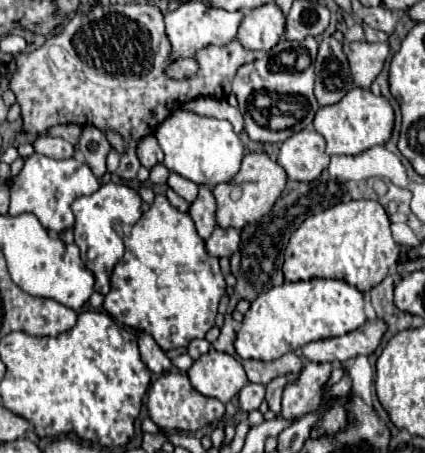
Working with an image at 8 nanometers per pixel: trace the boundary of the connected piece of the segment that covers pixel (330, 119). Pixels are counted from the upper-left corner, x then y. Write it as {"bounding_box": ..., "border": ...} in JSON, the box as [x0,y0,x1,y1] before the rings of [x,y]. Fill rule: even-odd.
{"bounding_box":[313,88,395,156],"border":[[[353,88],[349,94],[345,94],[345,98],[341,98],[341,102],[319,108],[313,124],[315,130],[327,140],[327,154],[353,156],[369,150],[371,146],[385,144],[391,138],[395,126],[395,112],[387,98],[375,96],[371,90],[365,88]]]}

